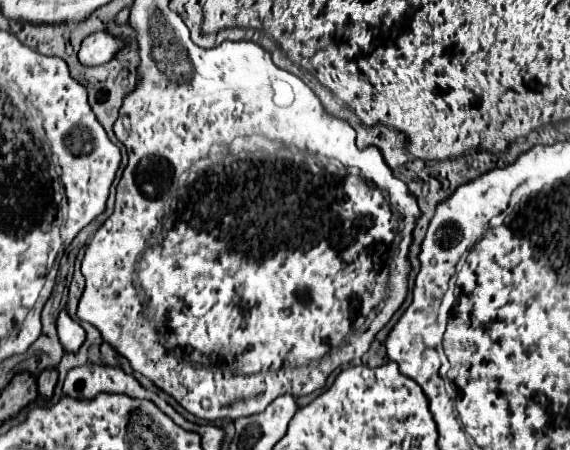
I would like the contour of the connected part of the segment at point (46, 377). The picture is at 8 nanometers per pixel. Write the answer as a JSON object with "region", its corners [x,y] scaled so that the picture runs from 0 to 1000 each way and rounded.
{"region":[[[77,824],[67,833],[67,878],[77,882],[77,887],[88,887],[91,882],[91,869],[95,869],[95,856],[98,856],[98,842],[102,842],[102,824]]]}

